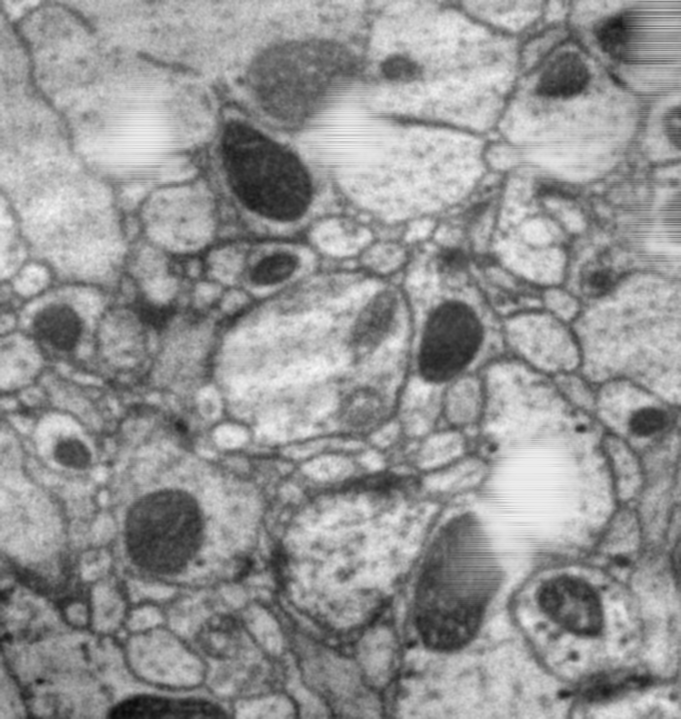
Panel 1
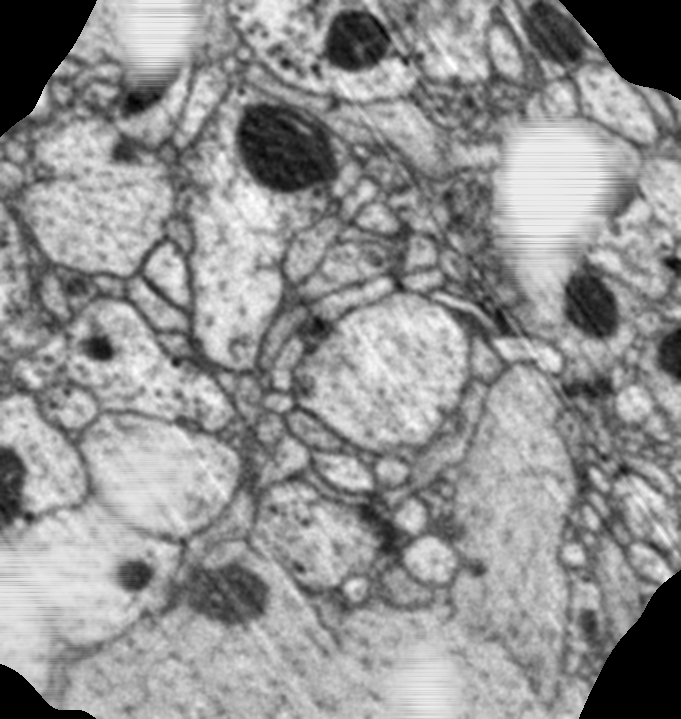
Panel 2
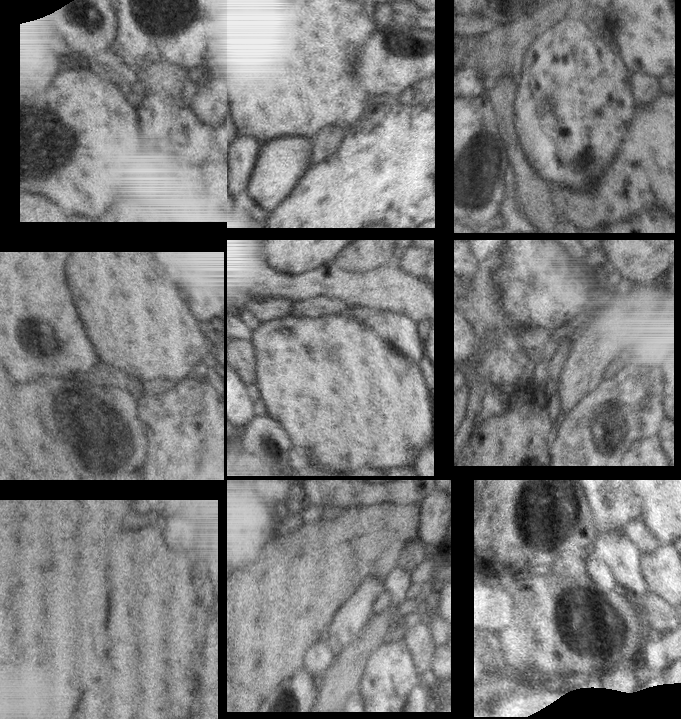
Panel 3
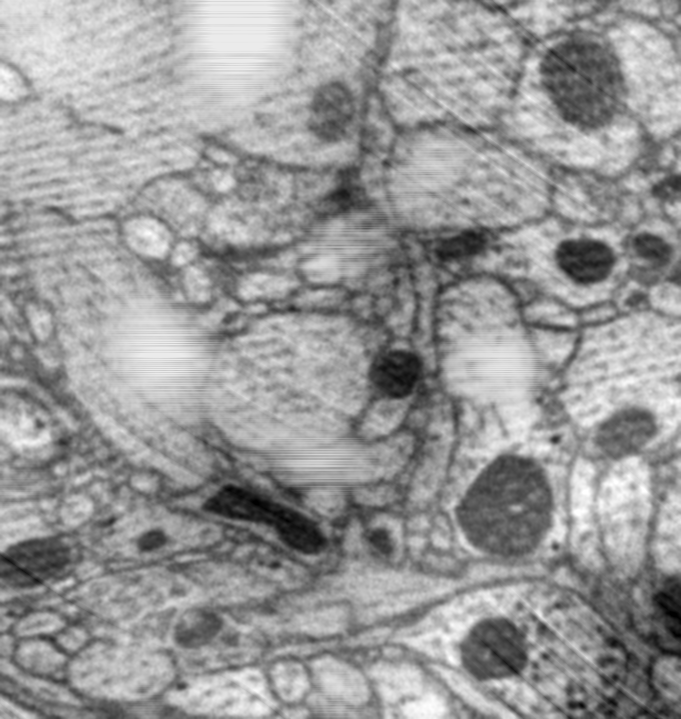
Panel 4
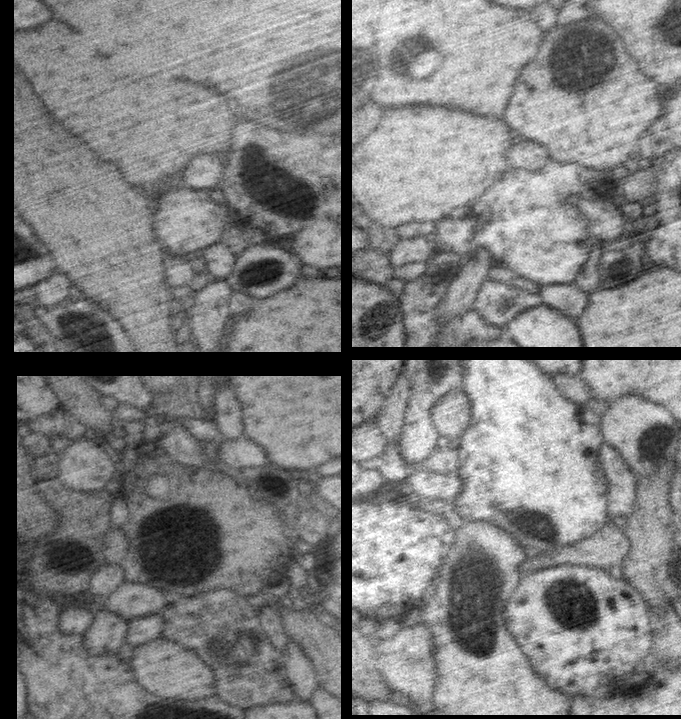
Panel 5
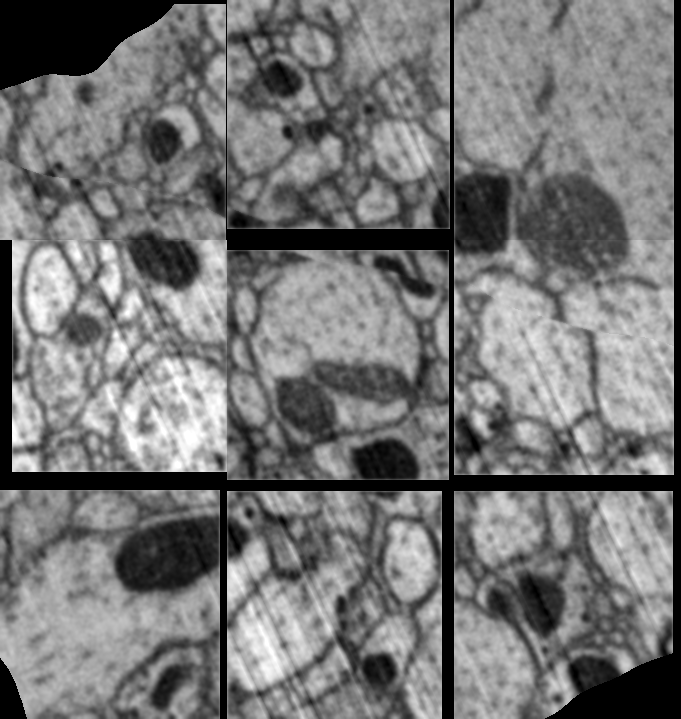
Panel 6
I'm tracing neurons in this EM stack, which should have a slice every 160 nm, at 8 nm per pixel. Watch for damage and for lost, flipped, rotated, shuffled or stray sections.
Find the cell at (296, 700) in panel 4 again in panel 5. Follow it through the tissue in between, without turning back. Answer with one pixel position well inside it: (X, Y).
(301, 672)

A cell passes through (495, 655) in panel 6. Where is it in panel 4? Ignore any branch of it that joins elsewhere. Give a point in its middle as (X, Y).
(619, 376)

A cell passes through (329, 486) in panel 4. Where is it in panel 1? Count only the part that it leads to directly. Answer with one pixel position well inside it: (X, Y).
(326, 469)

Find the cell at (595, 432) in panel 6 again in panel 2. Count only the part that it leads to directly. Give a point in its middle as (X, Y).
(70, 407)

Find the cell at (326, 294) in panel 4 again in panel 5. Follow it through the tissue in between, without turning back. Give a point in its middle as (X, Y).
(370, 265)

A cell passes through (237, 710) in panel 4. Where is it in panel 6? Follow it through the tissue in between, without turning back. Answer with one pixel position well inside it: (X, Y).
(16, 421)

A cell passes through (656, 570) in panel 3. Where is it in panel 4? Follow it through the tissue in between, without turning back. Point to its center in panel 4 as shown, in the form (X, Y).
(39, 656)

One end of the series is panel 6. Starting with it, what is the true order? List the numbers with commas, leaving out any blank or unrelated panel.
6, 1, 5, 3, 2, 4

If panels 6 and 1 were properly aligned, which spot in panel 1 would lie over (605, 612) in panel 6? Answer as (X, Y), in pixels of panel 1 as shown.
(636, 190)

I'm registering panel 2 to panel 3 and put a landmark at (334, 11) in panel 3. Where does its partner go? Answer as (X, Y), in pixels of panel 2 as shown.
(67, 142)

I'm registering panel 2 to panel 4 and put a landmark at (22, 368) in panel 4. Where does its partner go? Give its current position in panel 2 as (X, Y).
(618, 528)

